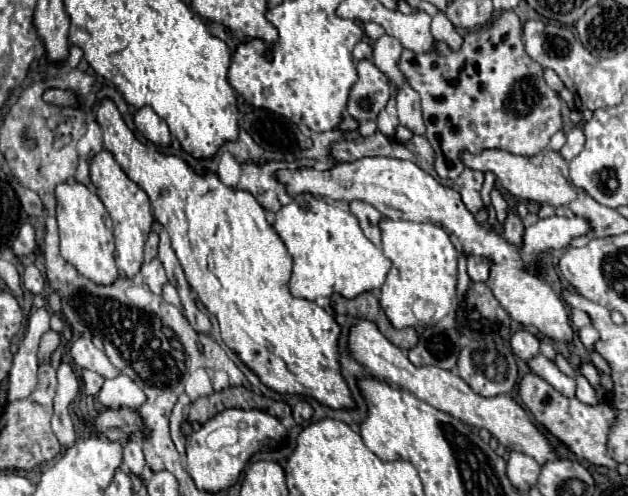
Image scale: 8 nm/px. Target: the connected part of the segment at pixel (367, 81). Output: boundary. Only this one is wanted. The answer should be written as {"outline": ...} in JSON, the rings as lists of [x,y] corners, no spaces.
{"outline":[[[357,61],[359,79],[351,89],[347,111],[357,121],[373,121],[387,105],[391,95],[391,83],[371,61]]]}

